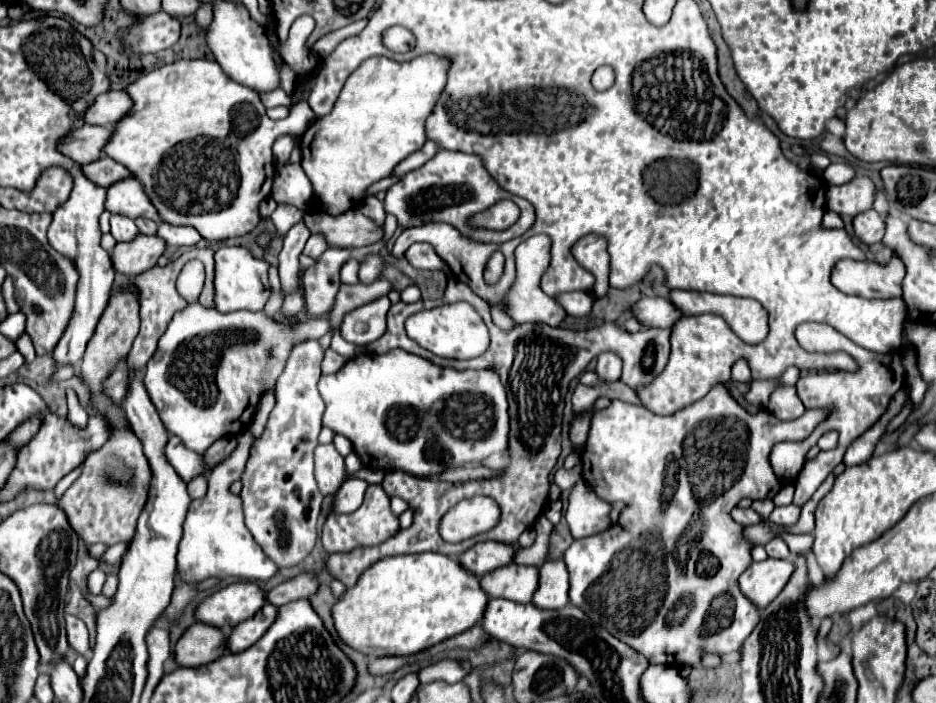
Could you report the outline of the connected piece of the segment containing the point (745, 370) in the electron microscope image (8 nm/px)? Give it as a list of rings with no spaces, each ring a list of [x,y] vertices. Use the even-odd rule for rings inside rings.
[[[743,358],[733,364],[733,368],[731,368],[731,378],[733,378],[735,382],[747,382],[747,380],[751,380],[749,364],[745,364]]]

